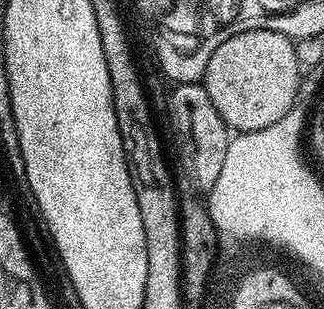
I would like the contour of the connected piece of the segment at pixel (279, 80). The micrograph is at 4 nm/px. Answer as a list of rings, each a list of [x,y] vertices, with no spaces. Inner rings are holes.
[[[249,30],[234,34],[208,60],[204,85],[216,112],[231,131],[247,134],[268,128],[295,109],[298,98],[295,43],[275,30]]]

